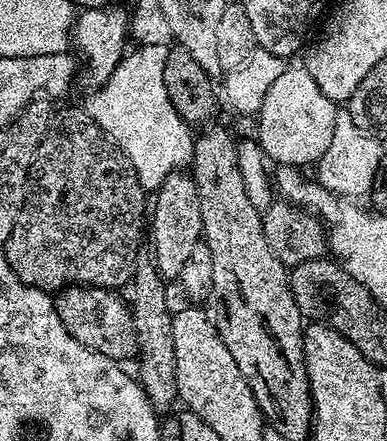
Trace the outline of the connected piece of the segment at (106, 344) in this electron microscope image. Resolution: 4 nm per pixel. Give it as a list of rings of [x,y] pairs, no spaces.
[[[71,284],[62,288],[56,297],[57,313],[67,326],[67,334],[93,352],[118,362],[132,361],[138,355],[137,334],[133,325],[130,305],[120,300],[116,291],[107,288],[90,288],[88,284]]]

